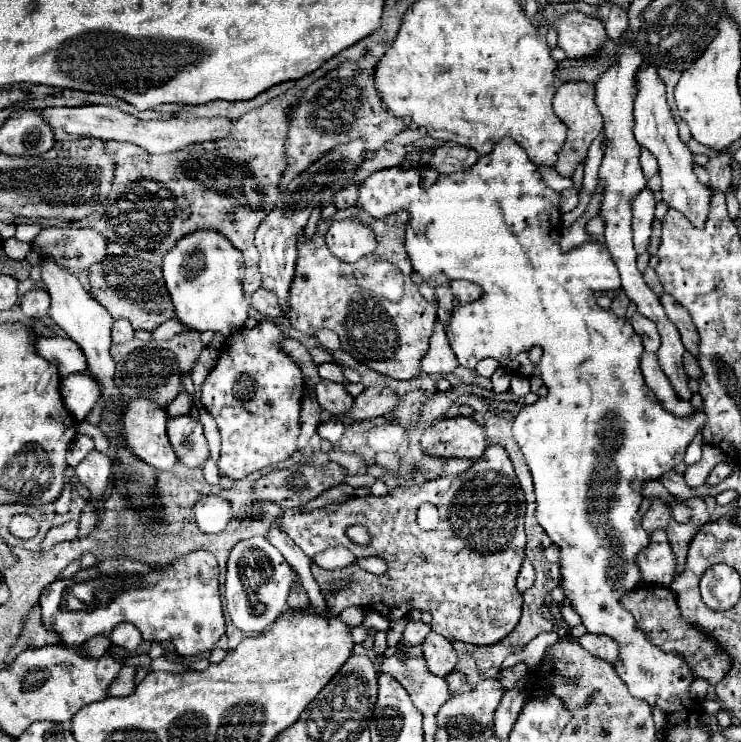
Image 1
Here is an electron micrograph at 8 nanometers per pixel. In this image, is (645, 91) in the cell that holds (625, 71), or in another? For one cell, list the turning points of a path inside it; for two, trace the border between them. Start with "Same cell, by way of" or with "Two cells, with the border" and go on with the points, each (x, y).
Two cells, with the border (641, 147), (634, 137), (633, 102), (636, 73), (644, 65)

